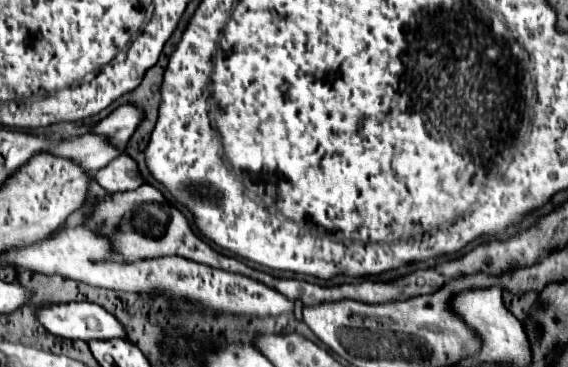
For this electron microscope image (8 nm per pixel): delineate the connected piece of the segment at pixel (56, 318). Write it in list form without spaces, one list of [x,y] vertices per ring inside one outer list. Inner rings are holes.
[[[91,302],[47,304],[37,310],[37,320],[45,330],[69,340],[111,340],[125,338],[125,330],[105,308]]]

